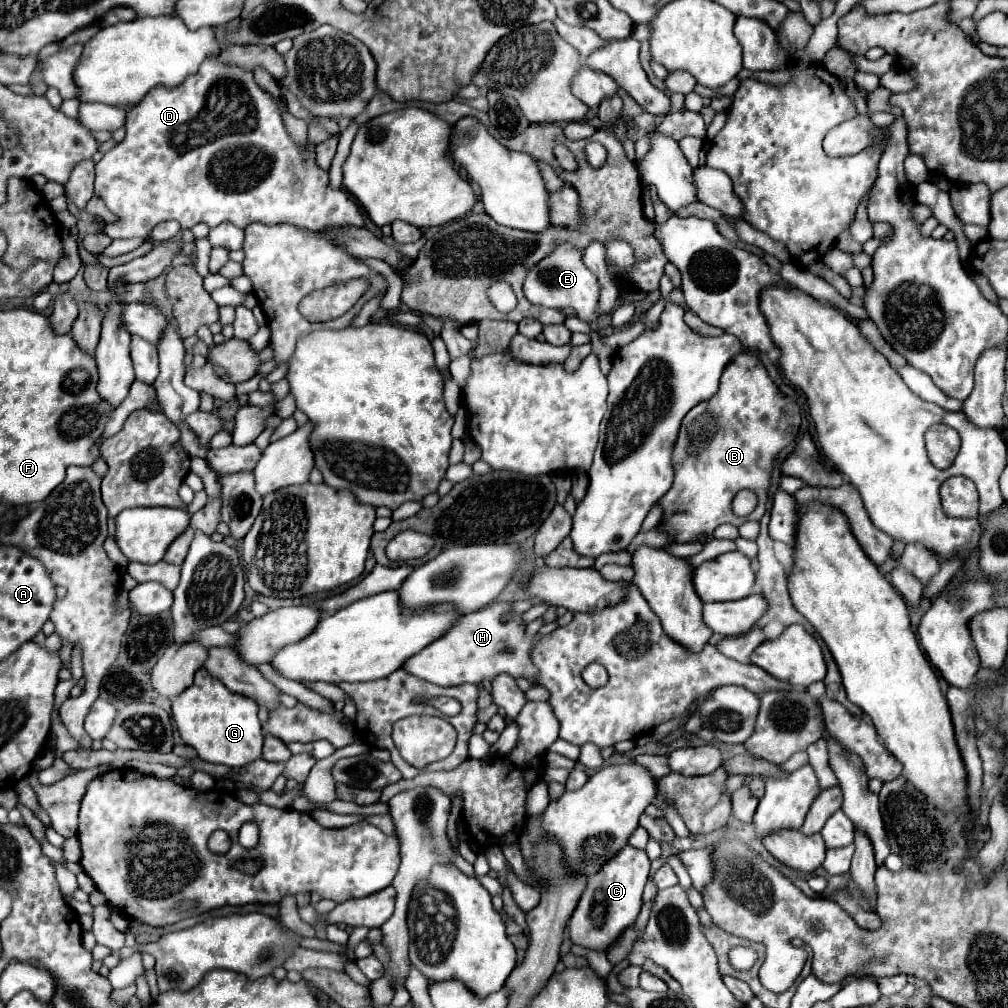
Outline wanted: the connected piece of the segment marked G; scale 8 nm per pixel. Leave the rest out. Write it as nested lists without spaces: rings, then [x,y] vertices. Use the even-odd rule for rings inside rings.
[[[205,668],[195,674],[193,684],[171,700],[171,712],[181,740],[197,750],[205,762],[225,764],[229,768],[243,768],[261,758],[263,734],[257,718],[257,704],[245,696],[237,696],[211,676]]]

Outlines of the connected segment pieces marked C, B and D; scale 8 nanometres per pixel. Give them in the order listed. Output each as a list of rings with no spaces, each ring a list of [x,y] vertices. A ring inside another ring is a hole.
[[[631,844],[621,848],[621,852],[617,852],[617,856],[609,860],[609,864],[597,870],[597,874],[589,876],[587,888],[569,920],[573,944],[593,950],[605,950],[637,918],[643,904],[641,898],[647,878],[649,878],[649,858],[645,850],[639,850]]]
[[[743,352],[733,358],[733,364],[729,364],[721,376],[719,392],[703,404],[705,404],[705,412],[689,410],[681,422],[679,438],[673,448],[675,480],[669,492],[657,502],[657,506],[663,512],[657,528],[665,532],[673,542],[697,542],[701,536],[711,536],[715,528],[721,524],[741,526],[747,520],[761,520],[769,498],[771,472],[777,454],[785,450],[791,442],[795,442],[795,436],[799,434],[799,426],[801,426],[801,412],[797,402],[781,394],[781,390],[775,386],[765,366],[761,364],[759,356],[753,352]],[[743,488],[753,490],[759,498],[759,504],[749,516],[735,516],[731,510],[731,502],[733,496]]]
[[[217,54],[209,56],[209,60],[205,60],[205,64],[201,64],[201,68],[197,70],[197,74],[187,76],[179,86],[173,88],[165,88],[165,86],[157,86],[153,90],[149,90],[145,94],[145,98],[127,112],[127,136],[123,142],[119,142],[117,146],[113,146],[109,152],[103,154],[103,158],[97,162],[97,178],[95,178],[95,196],[101,198],[105,202],[105,206],[109,208],[109,212],[113,212],[119,220],[113,224],[103,224],[101,232],[105,232],[111,239],[131,239],[135,236],[139,238],[149,238],[151,230],[165,220],[177,220],[181,224],[181,228],[193,228],[199,222],[205,222],[209,228],[229,220],[239,228],[245,228],[251,222],[263,222],[263,224],[293,224],[293,226],[301,226],[301,228],[313,228],[313,230],[321,230],[329,224],[333,226],[365,226],[361,208],[357,206],[357,202],[349,196],[349,192],[345,192],[345,188],[333,188],[329,184],[329,172],[323,168],[317,168],[317,160],[315,160],[315,144],[305,140],[303,144],[297,144],[283,122],[283,112],[279,108],[279,102],[267,94],[255,80],[253,80],[253,72],[243,72],[243,68],[237,68],[235,64],[221,64],[221,58]]]

